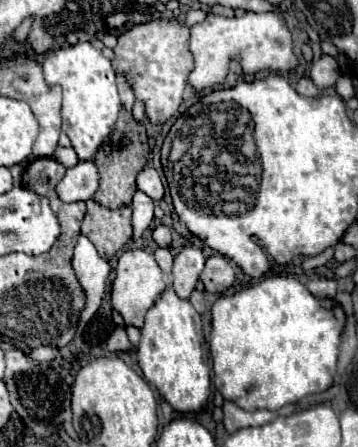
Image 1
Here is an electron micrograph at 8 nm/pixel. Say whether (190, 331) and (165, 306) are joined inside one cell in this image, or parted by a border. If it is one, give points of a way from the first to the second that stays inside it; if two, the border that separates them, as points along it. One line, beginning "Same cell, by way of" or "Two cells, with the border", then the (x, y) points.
Same cell, by way of (186, 331)

